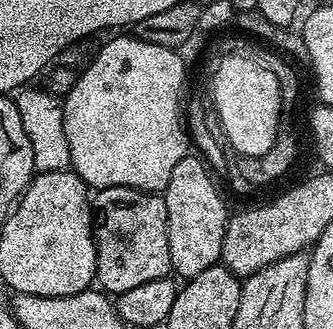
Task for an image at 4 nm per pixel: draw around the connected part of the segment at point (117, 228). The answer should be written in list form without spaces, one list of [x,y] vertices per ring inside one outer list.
[[[102,188],[92,197],[97,241],[96,283],[106,293],[120,294],[143,282],[166,279],[171,272],[164,195],[138,188]]]

